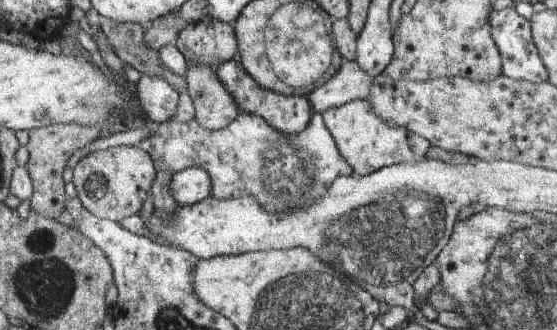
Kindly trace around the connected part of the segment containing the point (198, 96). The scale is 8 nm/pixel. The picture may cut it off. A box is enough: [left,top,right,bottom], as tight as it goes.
[184,65,241,130]

